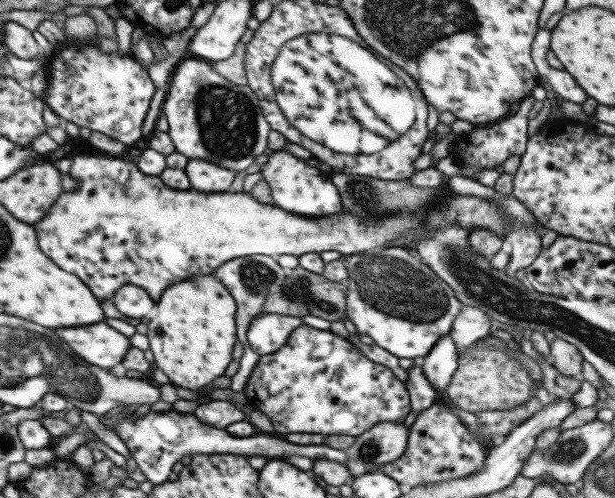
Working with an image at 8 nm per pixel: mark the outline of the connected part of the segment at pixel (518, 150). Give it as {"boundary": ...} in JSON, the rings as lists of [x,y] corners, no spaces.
{"boundary":[[[527,96],[519,101],[519,108],[513,108],[511,113],[495,123],[475,125],[467,135],[455,135],[452,143],[452,152],[449,154],[455,158],[460,168],[461,177],[476,180],[476,174],[484,168],[501,167],[509,156],[521,156],[528,139],[526,126],[531,114],[533,97]]]}

